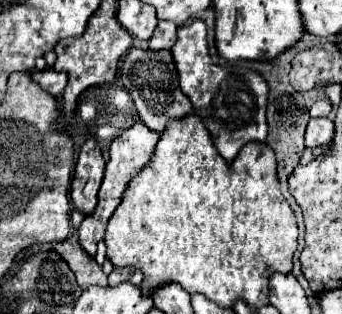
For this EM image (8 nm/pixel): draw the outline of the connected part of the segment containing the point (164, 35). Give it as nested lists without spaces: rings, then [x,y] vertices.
[[[159,21],[153,37],[149,39],[149,49],[171,49],[173,41],[177,41],[177,27],[169,21]]]

